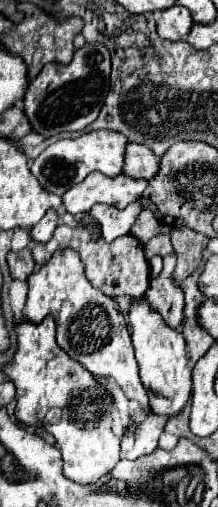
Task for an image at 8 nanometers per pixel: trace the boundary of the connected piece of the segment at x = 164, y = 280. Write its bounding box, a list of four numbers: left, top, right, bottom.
[146,256,184,328]

